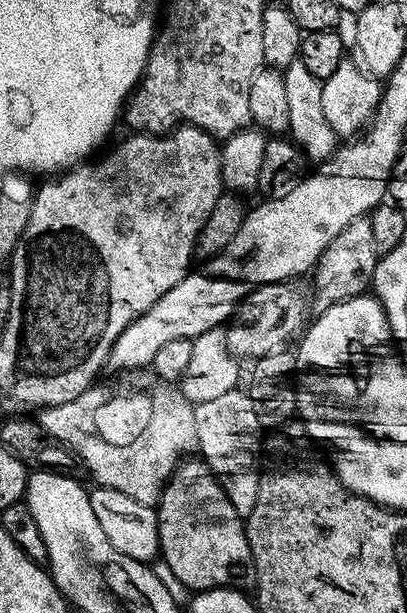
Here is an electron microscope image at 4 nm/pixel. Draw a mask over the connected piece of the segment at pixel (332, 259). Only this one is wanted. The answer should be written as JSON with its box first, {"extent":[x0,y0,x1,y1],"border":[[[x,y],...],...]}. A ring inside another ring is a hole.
{"extent":[313,218,380,312],"border":[[[370,218],[354,219],[333,237],[333,241],[321,253],[319,262],[313,268],[315,283],[319,292],[314,292],[313,307],[316,312],[328,311],[335,303],[362,295],[372,286],[375,277],[375,267],[379,264],[380,256],[373,245],[373,225]]]}

